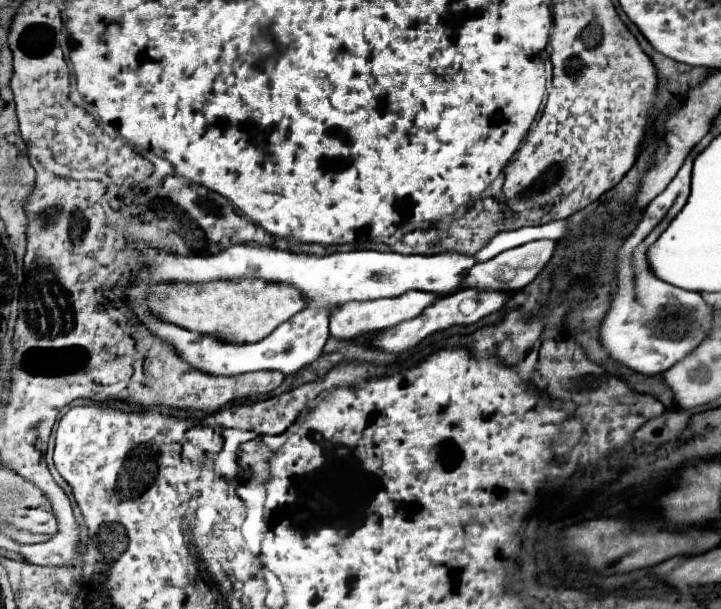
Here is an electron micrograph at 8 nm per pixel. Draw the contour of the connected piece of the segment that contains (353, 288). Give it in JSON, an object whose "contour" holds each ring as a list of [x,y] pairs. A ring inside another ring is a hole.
{"contour":[[[551,221],[539,227],[521,227],[515,231],[503,231],[491,237],[485,247],[481,247],[475,255],[463,255],[463,253],[437,253],[437,255],[401,255],[401,253],[379,253],[379,251],[349,251],[349,253],[333,253],[327,257],[317,255],[295,255],[287,251],[279,251],[273,247],[249,247],[249,245],[233,245],[217,255],[209,257],[179,257],[173,253],[167,253],[163,257],[151,259],[139,275],[133,279],[131,287],[125,291],[129,307],[135,311],[135,315],[163,341],[175,347],[179,357],[183,357],[187,363],[191,363],[195,369],[209,373],[209,375],[241,375],[249,371],[261,371],[261,369],[277,369],[285,375],[291,375],[299,371],[301,367],[313,363],[327,341],[327,325],[331,311],[339,305],[351,303],[351,301],[373,301],[381,297],[399,297],[405,291],[429,291],[429,293],[455,293],[461,285],[463,277],[475,263],[489,261],[491,257],[503,253],[505,249],[519,247],[529,241],[537,239],[561,239],[565,235],[567,221]],[[235,277],[263,277],[263,281],[279,281],[287,285],[295,285],[305,295],[305,309],[301,309],[295,317],[279,325],[273,333],[269,333],[265,339],[257,343],[247,345],[231,345],[229,341],[219,341],[211,335],[191,333],[189,329],[179,329],[177,325],[171,325],[167,321],[159,321],[151,311],[145,307],[143,297],[147,295],[147,289],[153,281],[187,281],[187,283],[199,283],[199,281],[231,281]]]}

